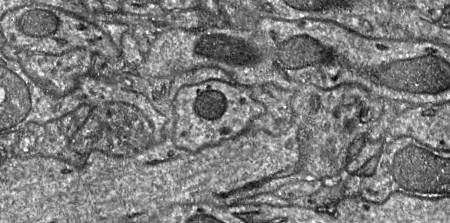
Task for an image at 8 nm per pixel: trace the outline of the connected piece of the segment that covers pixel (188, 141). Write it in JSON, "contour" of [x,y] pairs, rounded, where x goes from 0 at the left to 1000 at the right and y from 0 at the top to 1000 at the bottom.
{"contour":[[[458,359],[404,386],[382,462],[391,525],[384,641],[396,664],[436,682],[544,587],[567,525],[589,502],[589,480],[560,439],[556,395],[491,359]]]}

